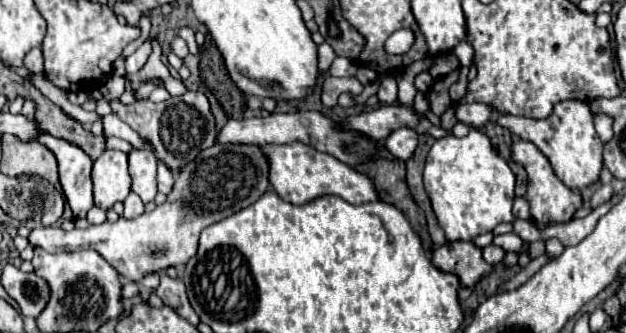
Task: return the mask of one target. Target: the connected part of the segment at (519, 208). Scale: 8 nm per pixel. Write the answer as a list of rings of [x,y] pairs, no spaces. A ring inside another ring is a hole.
[[[524,197],[514,199],[514,217],[516,219],[530,219],[530,209],[528,209],[528,201]]]

